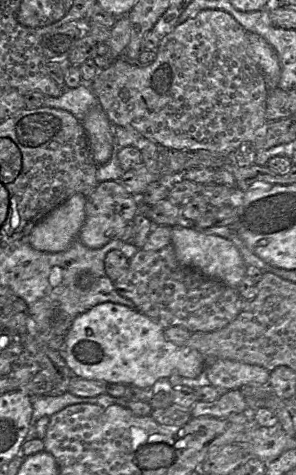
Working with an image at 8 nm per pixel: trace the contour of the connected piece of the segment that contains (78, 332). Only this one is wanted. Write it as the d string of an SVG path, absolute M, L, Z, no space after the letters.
M105 302L94 306L90 310L78 315L74 319L64 339L61 355L65 360L67 366L72 371L73 375L84 379L103 380L107 383L119 383L124 385L134 385L140 388L151 388L156 381L158 381L161 378L168 378L173 373L178 373L180 376L186 378L194 378L194 379L202 378L204 374L204 369L207 365L207 358L196 349L189 347L181 347L170 342L165 337L164 330L165 329L160 324L158 324L151 318L147 317L146 315L142 314L138 310L134 310L127 306L116 304L113 302Z

